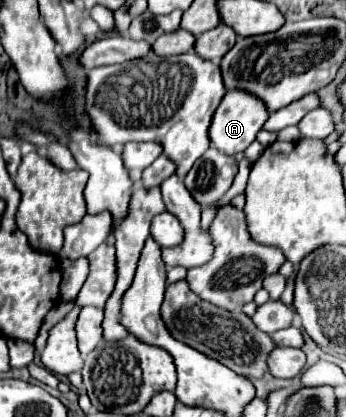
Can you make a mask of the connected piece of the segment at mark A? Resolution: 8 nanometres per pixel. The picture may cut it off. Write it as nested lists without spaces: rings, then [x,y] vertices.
[[[233,89],[223,97],[219,109],[213,115],[211,129],[209,129],[211,143],[217,149],[221,149],[221,153],[227,153],[227,155],[243,153],[255,141],[257,133],[263,129],[267,117],[269,117],[269,111],[263,105],[263,101],[259,101],[259,97],[255,97],[253,93],[247,93],[243,89]]]

